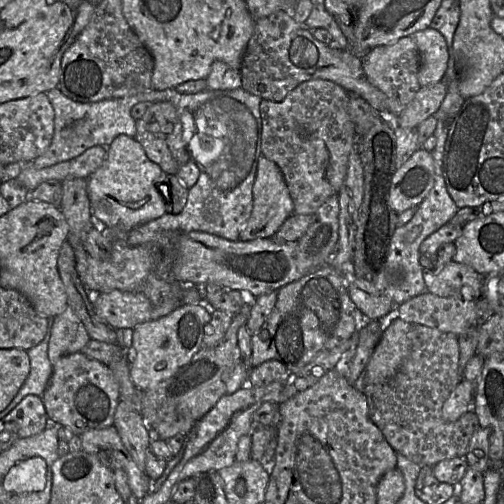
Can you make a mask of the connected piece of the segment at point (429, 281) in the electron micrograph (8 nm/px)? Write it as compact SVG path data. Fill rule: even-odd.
M455 261L442 269L423 268L426 289L440 297L479 300L482 297L483 276L471 267Z

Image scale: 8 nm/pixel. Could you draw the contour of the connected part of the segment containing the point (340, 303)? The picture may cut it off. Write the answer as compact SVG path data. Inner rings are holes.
M324 265L316 271L293 281L277 291L277 302L261 328L251 335L252 355L250 366L258 366L269 360L281 362L288 371L297 371L314 357L348 341L356 332L355 304L352 302L346 279L332 265Z

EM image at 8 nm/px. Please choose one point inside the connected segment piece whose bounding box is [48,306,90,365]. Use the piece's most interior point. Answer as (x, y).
(68, 335)

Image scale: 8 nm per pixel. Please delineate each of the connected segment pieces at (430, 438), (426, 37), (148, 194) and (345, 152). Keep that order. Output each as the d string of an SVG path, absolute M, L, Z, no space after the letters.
M412 324L409 331L411 348L407 358L396 374L386 382L368 384L364 387L369 417L381 430L387 442L396 453L404 455L422 466L434 466L452 458L465 458L472 435L480 428L473 410L464 413L458 420L447 422L442 417L442 406L458 383L464 379L459 366L458 338L453 333L441 332L425 325Z
M428 27L410 35L415 41L419 55L420 68L418 82L421 87L441 81L447 71L449 54L443 35Z
M125 134L117 136L107 147L102 166L88 179L88 197L92 217L107 232L129 232L133 228L155 220L166 213L169 189L165 187L167 174L146 155L136 138Z
M325 79L300 83L280 102L261 100L261 154L280 168L294 203L294 214L314 215L329 197L339 193L347 175L349 155L356 150L356 130L348 105L349 92Z

